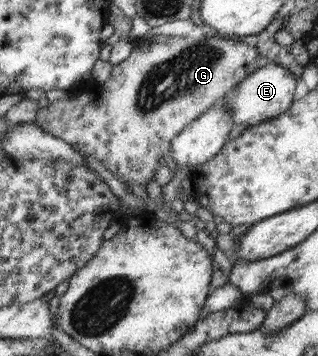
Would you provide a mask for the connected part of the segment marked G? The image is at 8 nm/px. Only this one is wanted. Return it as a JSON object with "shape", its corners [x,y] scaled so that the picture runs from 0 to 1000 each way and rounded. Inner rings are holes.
{"shape":[[[642,101],[638,112],[613,118],[613,112],[588,104],[550,104],[538,112],[522,112],[519,118],[465,112],[465,107],[450,110],[412,110],[412,124],[418,138],[412,140],[412,154],[399,169],[377,174],[377,180],[355,183],[355,202],[349,213],[321,244],[311,244],[296,258],[280,258],[277,253],[258,261],[233,264],[220,258],[204,275],[151,292],[145,303],[123,309],[116,329],[110,331],[110,354],[135,362],[148,374],[170,376],[176,385],[195,388],[204,399],[226,404],[248,421],[258,416],[267,427],[286,433],[296,444],[308,447],[318,461],[327,461],[336,478],[352,483],[355,494],[390,511],[393,517],[437,517],[459,528],[472,508],[484,506],[491,489],[491,472],[497,466],[513,466],[500,461],[500,444],[513,433],[535,433],[535,404],[575,362],[582,362],[601,343],[610,343],[632,320],[651,317],[673,295],[698,287],[701,275],[726,253],[764,225],[777,219],[783,208],[796,208],[808,197],[808,143],[802,132],[780,129],[761,110],[742,107],[686,107],[686,104],[651,104]]]}

